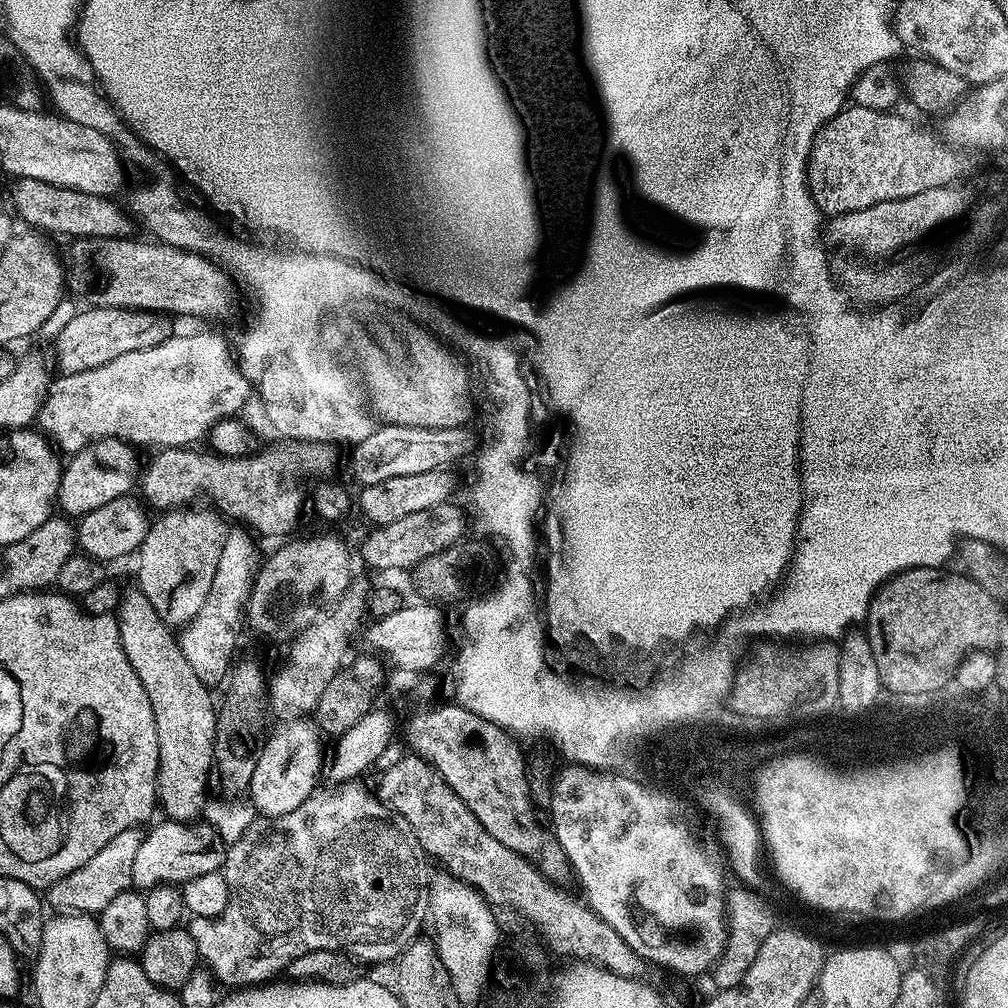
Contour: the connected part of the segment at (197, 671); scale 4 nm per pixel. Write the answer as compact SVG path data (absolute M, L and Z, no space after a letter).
M232 526L232 529L229 527L227 531L225 531L224 541L220 543L220 553L218 554L218 566L214 570L214 578L210 582L210 590L206 594L206 600L202 602L202 606L200 607L198 612L194 614L192 620L189 620L187 624L183 625L183 627L181 627L178 632L178 641L180 644L180 650L184 655L186 662L189 663L190 670L194 672L194 674L200 680L201 684L207 686L214 686L214 684L216 683L217 683L216 685L219 685L221 681L223 681L225 677L227 677L234 663L234 657L237 655L237 653L235 654L236 639L238 639L240 636L240 624L242 628L242 621L245 619L246 609L248 606L248 595L250 594L250 590L252 589L252 583L255 582L257 571L262 563L262 556L259 556L259 554L256 553L256 544L254 541L252 541L252 539L254 539L253 533L249 531L247 527L244 526Z

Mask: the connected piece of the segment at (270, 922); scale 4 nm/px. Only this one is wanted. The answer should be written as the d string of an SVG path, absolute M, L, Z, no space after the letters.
M360 782L337 783L335 786L317 787L314 792L292 813L282 814L271 821L272 829L261 834L257 840L245 839L239 843L229 843L224 854L224 867L222 869L226 880L228 901L226 908L220 916L212 920L197 920L195 918L187 921L188 933L194 938L197 957L206 965L209 972L216 977L221 985L228 986L259 986L287 969L288 964L296 958L301 958L311 951L332 950L349 953L353 957L373 956L380 960L383 956L399 956L406 950L409 941L417 935L416 915L422 912L422 897L426 892L426 875L420 869L420 856L422 849L415 836L407 827L401 826L394 819L393 812L376 797L375 791L363 788Z

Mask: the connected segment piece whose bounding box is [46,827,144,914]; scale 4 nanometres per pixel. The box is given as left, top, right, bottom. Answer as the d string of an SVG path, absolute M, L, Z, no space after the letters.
M139 827L122 830L86 862L86 866L78 866L74 874L66 874L58 883L47 889L47 903L53 904L56 910L67 914L69 912L83 912L85 914L98 914L110 904L111 899L118 894L129 891L133 887L134 858L138 855L138 846L142 846L144 832Z

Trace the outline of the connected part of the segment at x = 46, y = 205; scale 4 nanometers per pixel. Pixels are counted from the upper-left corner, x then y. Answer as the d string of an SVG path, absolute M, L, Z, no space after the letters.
M19 178L12 188L12 204L16 207L15 215L25 220L27 227L32 230L39 230L45 234L53 234L57 232L60 236L68 236L67 238L128 238L133 235L132 224L134 220L131 215L123 207L119 208L115 203L115 199L107 196L99 196L98 194L86 194L82 190L70 190L66 186L54 186L50 182L38 182L38 178Z

